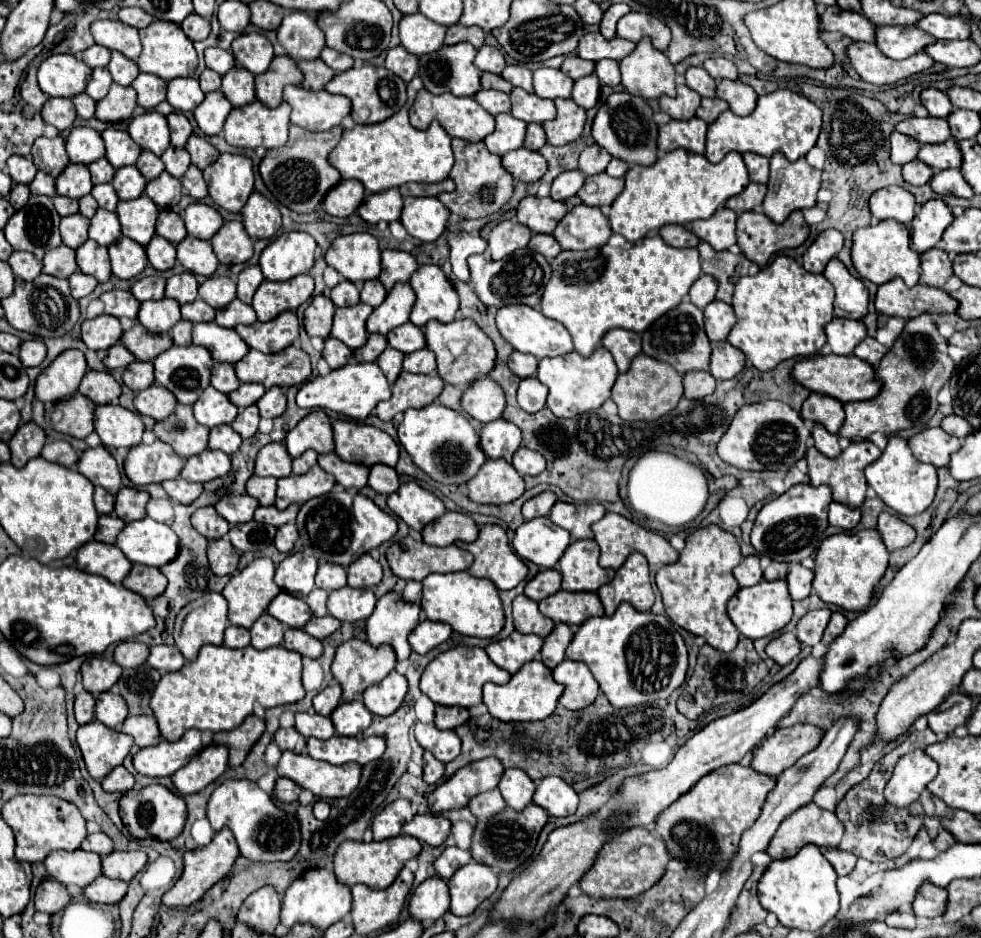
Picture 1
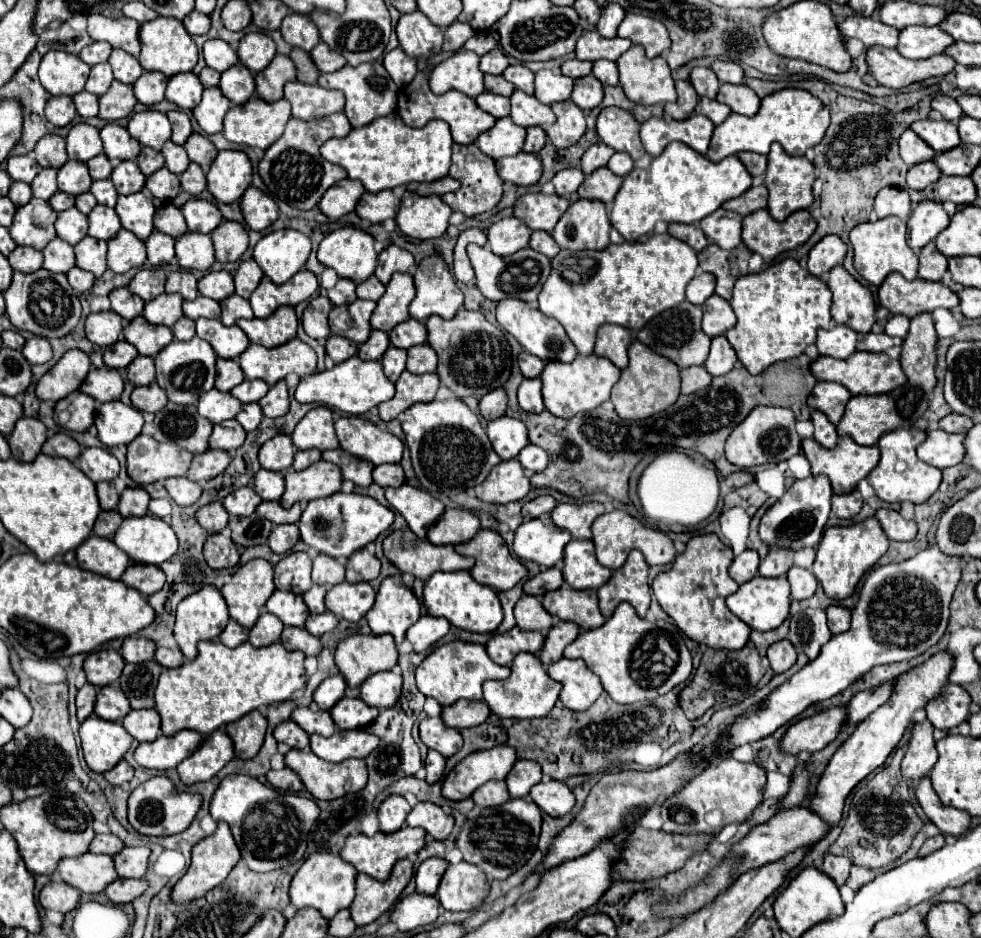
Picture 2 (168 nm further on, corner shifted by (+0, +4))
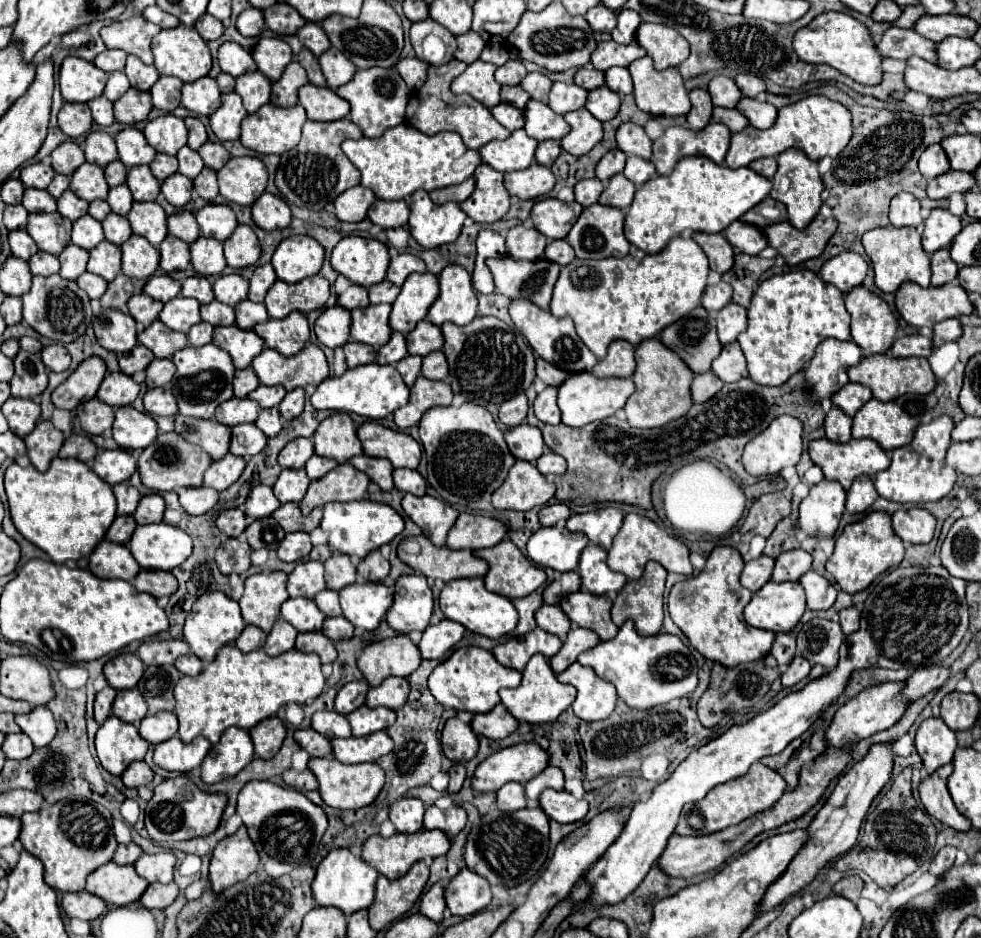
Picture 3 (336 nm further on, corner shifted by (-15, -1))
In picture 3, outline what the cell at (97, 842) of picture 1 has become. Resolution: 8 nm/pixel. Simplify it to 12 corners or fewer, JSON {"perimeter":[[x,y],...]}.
{"perimeter":[[135,843],[119,845],[113,861],[133,865],[143,849]]}

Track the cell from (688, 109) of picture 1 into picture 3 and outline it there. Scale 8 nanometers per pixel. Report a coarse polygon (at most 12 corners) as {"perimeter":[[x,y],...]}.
{"perimeter":[[707,89],[689,91],[693,107],[687,123],[701,131],[713,111]]}

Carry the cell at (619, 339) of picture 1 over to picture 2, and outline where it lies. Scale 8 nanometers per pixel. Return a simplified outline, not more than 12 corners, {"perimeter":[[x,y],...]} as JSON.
{"perimeter":[[604,324],[594,354],[606,356],[622,370],[628,366],[628,328]]}

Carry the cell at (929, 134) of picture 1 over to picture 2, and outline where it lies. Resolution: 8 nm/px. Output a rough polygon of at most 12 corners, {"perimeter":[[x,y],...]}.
{"perimeter":[[918,120],[910,126],[934,152],[960,144],[956,124]]}

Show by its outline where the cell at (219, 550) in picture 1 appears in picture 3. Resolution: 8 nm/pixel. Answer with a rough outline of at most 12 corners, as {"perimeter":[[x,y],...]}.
{"perimeter":[[227,539],[215,561],[225,575],[251,567],[251,547],[243,539]]}

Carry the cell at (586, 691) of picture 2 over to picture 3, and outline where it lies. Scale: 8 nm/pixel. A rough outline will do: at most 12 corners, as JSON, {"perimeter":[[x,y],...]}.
{"perimeter":[[579,663],[557,675],[577,689],[573,711],[583,721],[611,715],[617,691]]}

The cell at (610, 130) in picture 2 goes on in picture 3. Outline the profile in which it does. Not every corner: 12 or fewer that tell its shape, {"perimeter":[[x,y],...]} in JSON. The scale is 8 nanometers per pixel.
{"perimeter":[[635,123],[617,129],[617,145],[627,155],[651,159],[651,139]]}

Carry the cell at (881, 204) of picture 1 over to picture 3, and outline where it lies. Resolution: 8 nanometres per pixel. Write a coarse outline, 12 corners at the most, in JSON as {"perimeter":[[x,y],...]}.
{"perimeter":[[911,193],[891,199],[893,227],[921,227],[919,199]]}

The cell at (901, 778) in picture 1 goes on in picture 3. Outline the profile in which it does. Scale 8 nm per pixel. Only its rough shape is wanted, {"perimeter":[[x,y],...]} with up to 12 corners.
{"perimeter":[[943,719],[919,725],[915,745],[931,775],[953,761],[955,731]]}

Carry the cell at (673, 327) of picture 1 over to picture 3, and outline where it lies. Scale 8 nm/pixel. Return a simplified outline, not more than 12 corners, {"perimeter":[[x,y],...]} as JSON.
{"perimeter":[[703,307],[663,329],[661,341],[693,373],[721,353],[715,315]]}

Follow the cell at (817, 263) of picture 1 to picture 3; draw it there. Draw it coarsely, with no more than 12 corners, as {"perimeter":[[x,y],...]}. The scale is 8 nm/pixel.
{"perimeter":[[859,253],[829,259],[819,275],[843,293],[863,285],[869,265]]}

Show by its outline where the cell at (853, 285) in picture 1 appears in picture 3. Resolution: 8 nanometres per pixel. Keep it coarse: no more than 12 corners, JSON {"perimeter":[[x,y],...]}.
{"perimeter":[[865,287],[847,293],[851,339],[885,353],[899,327],[889,305]]}

